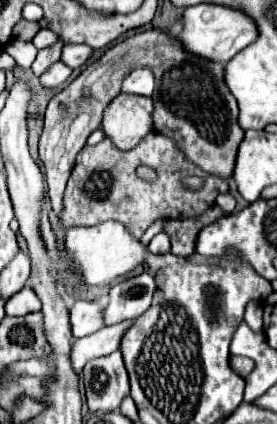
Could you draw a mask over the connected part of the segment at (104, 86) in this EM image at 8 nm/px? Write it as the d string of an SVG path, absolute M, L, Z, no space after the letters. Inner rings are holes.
M152 28L108 48L100 60L92 62L72 84L54 94L50 100L38 152L46 172L48 198L56 216L62 214L62 196L74 170L78 152L84 148L88 136L100 128L102 114L106 106L122 92L124 78L134 68L144 66L156 74L156 82L162 84L164 76L168 80L168 122L154 122L156 132L174 138L178 146L186 150L186 156L202 170L222 178L232 178L236 152L244 138L244 130L238 126L236 98L230 96L230 90L224 82L224 64L192 56L186 52L180 40L172 38L160 28Z

